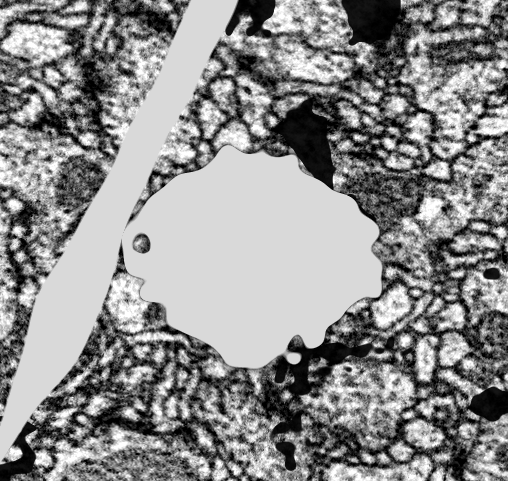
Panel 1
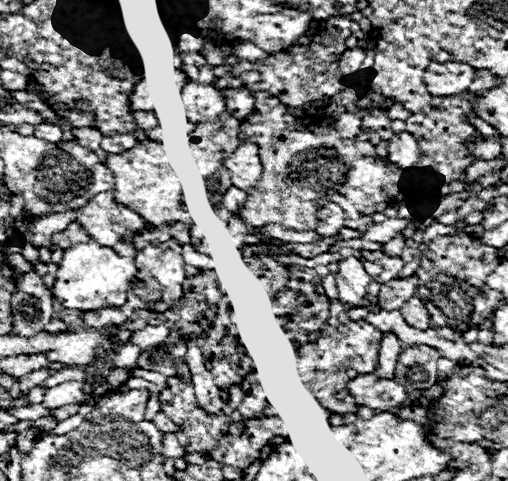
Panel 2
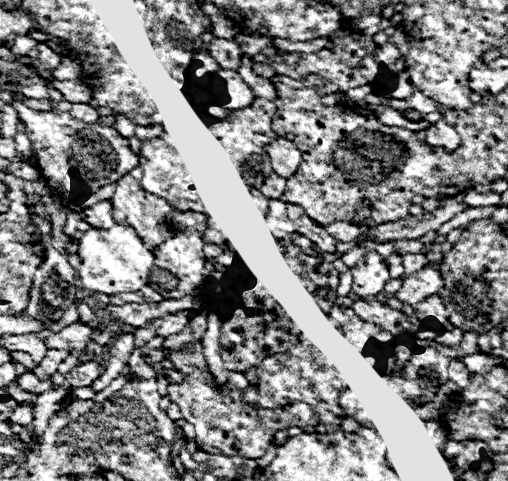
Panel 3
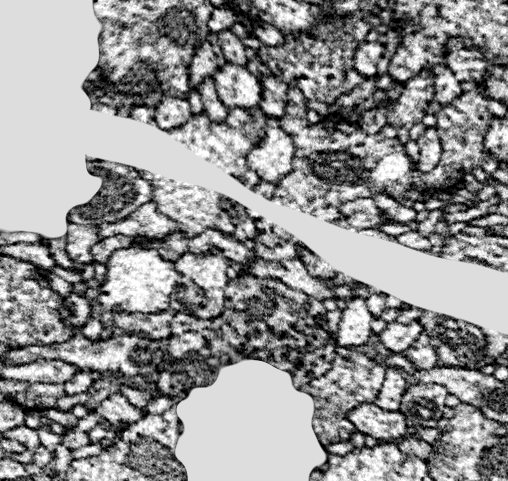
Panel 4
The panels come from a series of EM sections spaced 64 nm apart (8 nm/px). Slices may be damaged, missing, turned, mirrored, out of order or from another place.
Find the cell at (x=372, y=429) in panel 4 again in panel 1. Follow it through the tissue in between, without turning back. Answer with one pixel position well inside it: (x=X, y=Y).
(x=426, y=437)

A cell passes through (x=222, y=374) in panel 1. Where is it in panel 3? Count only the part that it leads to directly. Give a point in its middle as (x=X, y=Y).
(x=170, y=324)

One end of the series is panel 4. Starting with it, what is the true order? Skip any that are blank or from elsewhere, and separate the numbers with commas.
4, 2, 3, 1

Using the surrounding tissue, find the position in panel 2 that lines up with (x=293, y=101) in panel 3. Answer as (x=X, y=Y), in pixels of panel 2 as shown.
(x=259, y=113)

